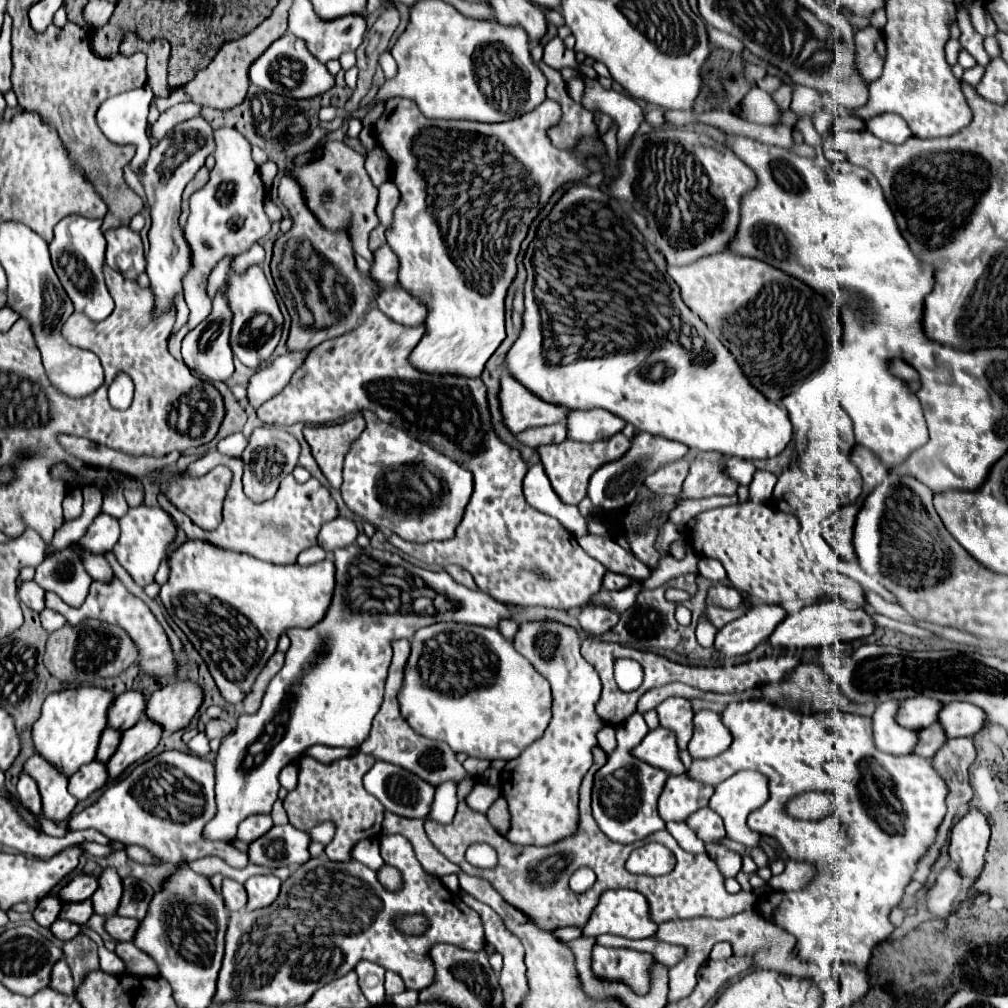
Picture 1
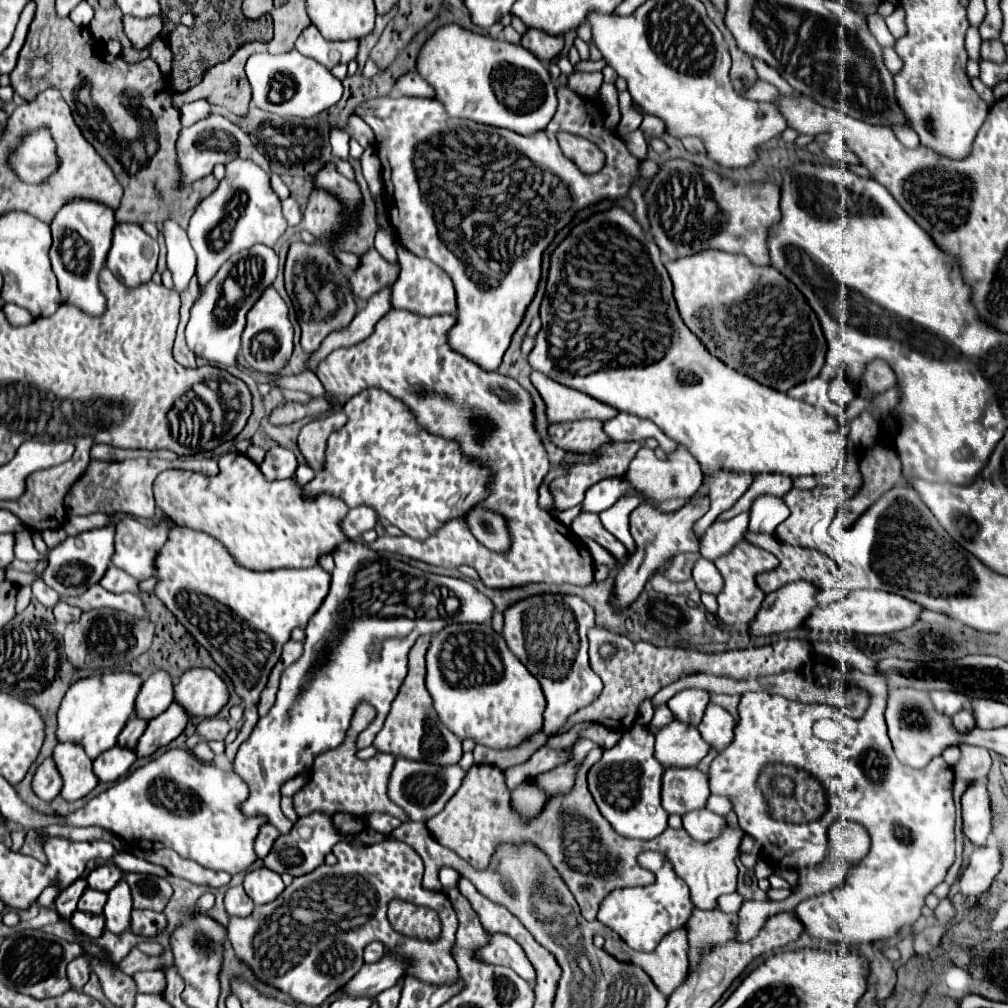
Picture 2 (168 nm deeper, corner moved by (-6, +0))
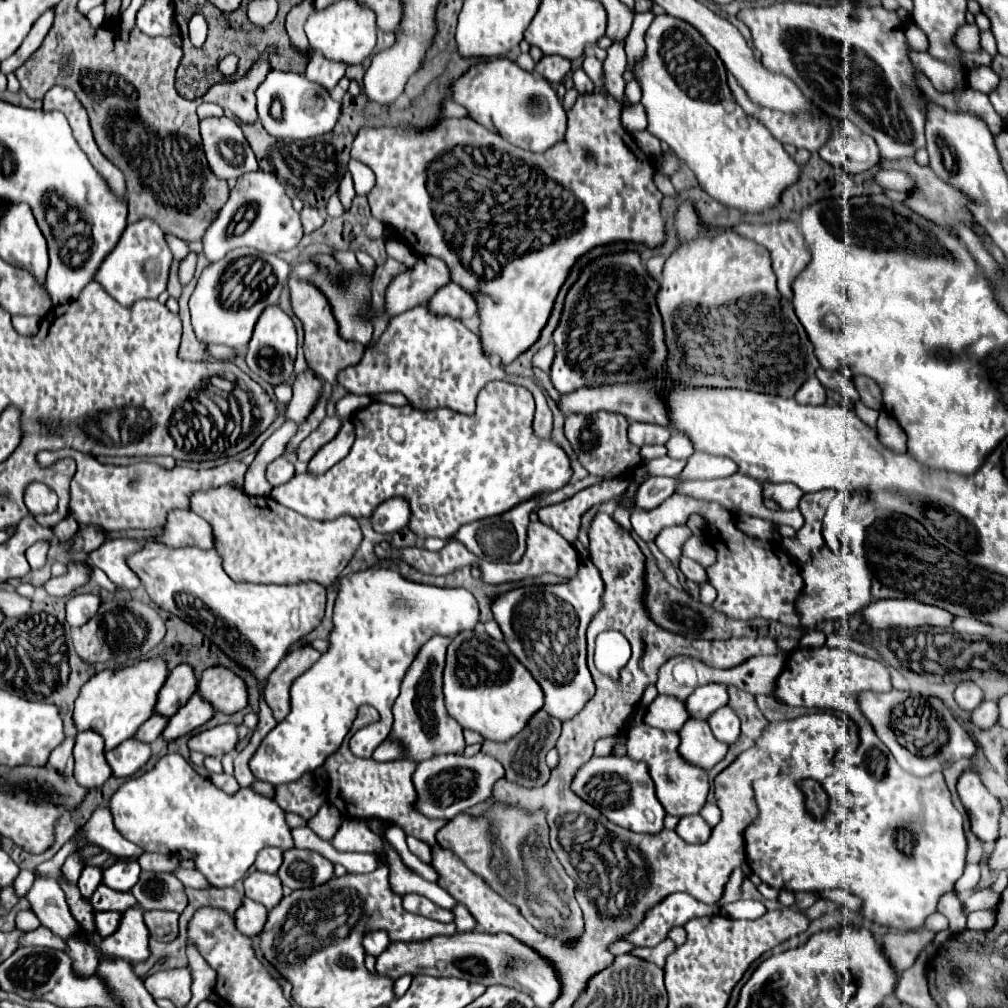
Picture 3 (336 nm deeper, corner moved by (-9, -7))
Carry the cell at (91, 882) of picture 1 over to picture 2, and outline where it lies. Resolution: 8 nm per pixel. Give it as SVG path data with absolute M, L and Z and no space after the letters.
M113 863L95 867L89 875L87 875L87 887L95 889L95 891L109 891L115 887L115 883L123 877L123 871L119 867L115 867Z

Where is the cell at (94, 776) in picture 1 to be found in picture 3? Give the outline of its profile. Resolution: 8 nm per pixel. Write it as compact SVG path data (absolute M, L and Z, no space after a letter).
M128 738L120 746L108 750L106 758L108 758L108 764L112 764L114 776L128 778L148 762L150 754L152 750L148 744L138 742L136 738Z

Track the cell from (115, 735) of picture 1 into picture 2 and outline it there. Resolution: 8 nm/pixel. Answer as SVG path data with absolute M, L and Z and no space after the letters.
M131 717L131 719L127 721L127 725L123 727L123 731L121 731L121 735L119 735L119 739L117 739L117 745L127 747L127 749L133 749L133 747L137 745L137 739L139 739L141 733L145 731L145 727L147 727L147 721L141 721L141 719L137 719L137 717Z

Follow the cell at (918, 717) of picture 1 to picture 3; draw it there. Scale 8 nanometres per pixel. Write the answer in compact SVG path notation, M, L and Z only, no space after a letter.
M966 680L966 682L962 682L962 684L956 688L954 698L956 698L956 702L958 702L958 706L960 706L962 710L972 712L972 710L984 700L984 692L982 692L982 688L980 688L976 682Z

